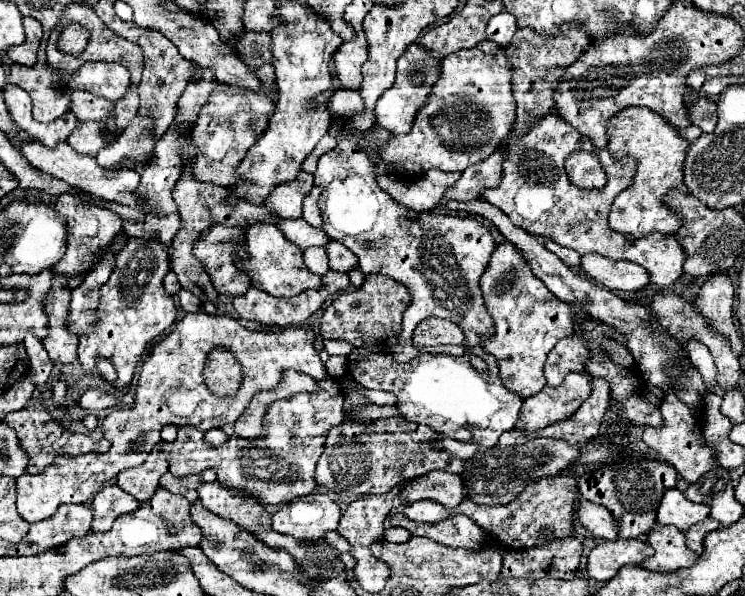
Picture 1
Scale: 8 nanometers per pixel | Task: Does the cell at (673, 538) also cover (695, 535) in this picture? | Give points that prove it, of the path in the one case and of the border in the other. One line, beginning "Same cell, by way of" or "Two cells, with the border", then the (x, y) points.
Two cells, with the border (684, 532), (687, 547), (689, 547), (691, 551), (698, 553), (700, 556)

